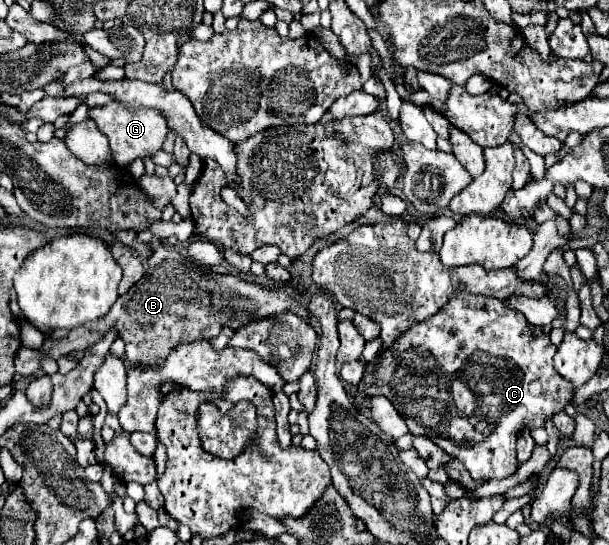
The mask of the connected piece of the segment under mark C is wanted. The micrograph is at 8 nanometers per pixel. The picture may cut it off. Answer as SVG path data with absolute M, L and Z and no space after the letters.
M461 288L457 294L451 296L453 300L441 308L435 316L415 324L413 328L409 328L389 350L383 352L381 356L381 362L377 364L377 384L371 386L367 390L367 396L379 396L383 394L385 398L389 398L393 402L393 406L397 408L397 412L403 416L403 420L407 422L409 426L409 432L413 436L425 436L429 438L431 442L435 442L439 448L443 448L449 456L457 458L459 462L465 464L465 470L471 474L473 480L483 480L483 482L489 482L489 480L501 480L501 478L507 478L511 474L517 472L519 468L519 462L517 462L517 434L525 428L529 430L535 430L535 428L545 428L545 422L547 418L551 418L553 414L561 412L565 408L565 404L571 402L571 396L573 396L573 386L557 374L557 370L553 368L553 356L557 352L557 346L551 344L549 340L549 334L545 334L541 328L529 324L529 320L525 320L525 316L521 312L515 312L511 308L507 308L501 300L493 300L493 298L487 298L487 296L471 296L465 292L465 288Z

